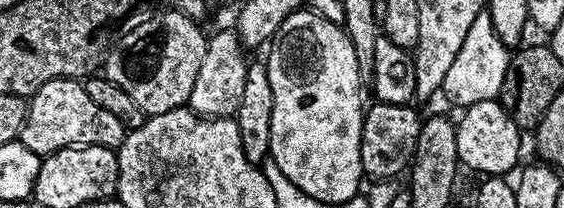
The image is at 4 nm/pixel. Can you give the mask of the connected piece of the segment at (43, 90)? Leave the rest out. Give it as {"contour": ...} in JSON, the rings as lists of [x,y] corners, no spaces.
{"contour":[[[53,79],[34,92],[28,103],[28,114],[24,128],[25,142],[39,153],[61,151],[63,147],[76,147],[91,135],[91,140],[105,141],[114,145],[119,142],[117,123],[119,116],[102,110],[88,97],[81,82],[72,79]]]}

